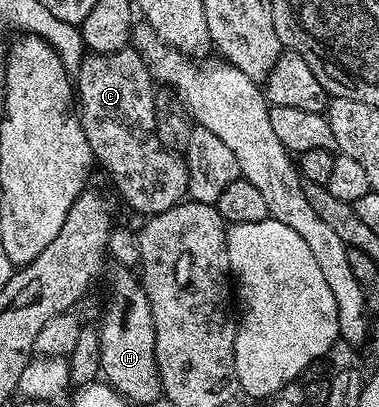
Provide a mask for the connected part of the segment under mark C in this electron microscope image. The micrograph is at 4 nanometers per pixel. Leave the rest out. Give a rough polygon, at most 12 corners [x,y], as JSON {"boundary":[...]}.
{"boundary":[[132,45],[74,75],[93,160],[140,217],[188,194]]}

